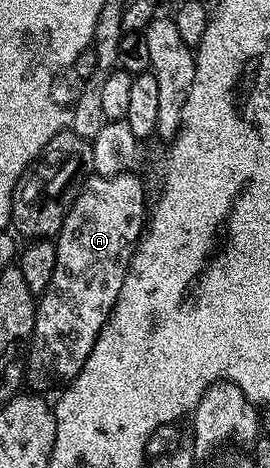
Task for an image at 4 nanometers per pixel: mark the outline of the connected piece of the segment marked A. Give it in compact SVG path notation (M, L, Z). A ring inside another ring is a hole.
M134 173L89 177L73 197L70 212L59 234L55 235L57 263L54 264L49 286L39 295L34 332L26 351L26 382L37 391L44 392L47 386L63 387L78 376L98 340L100 331L108 323L112 309L116 307L124 278L128 274L128 266L136 253L136 244L146 229L144 182Z

